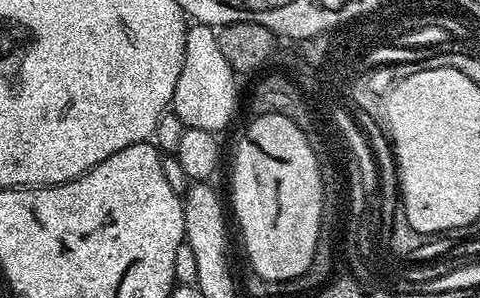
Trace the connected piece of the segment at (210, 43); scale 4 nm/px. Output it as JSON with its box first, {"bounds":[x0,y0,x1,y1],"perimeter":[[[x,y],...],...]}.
{"bounds":[171,24,238,134],"perimeter":[[[190,24],[185,31],[183,71],[179,71],[179,83],[175,83],[171,112],[185,124],[186,129],[224,134],[224,129],[237,113],[237,80],[238,74],[219,48],[214,26]]]}

